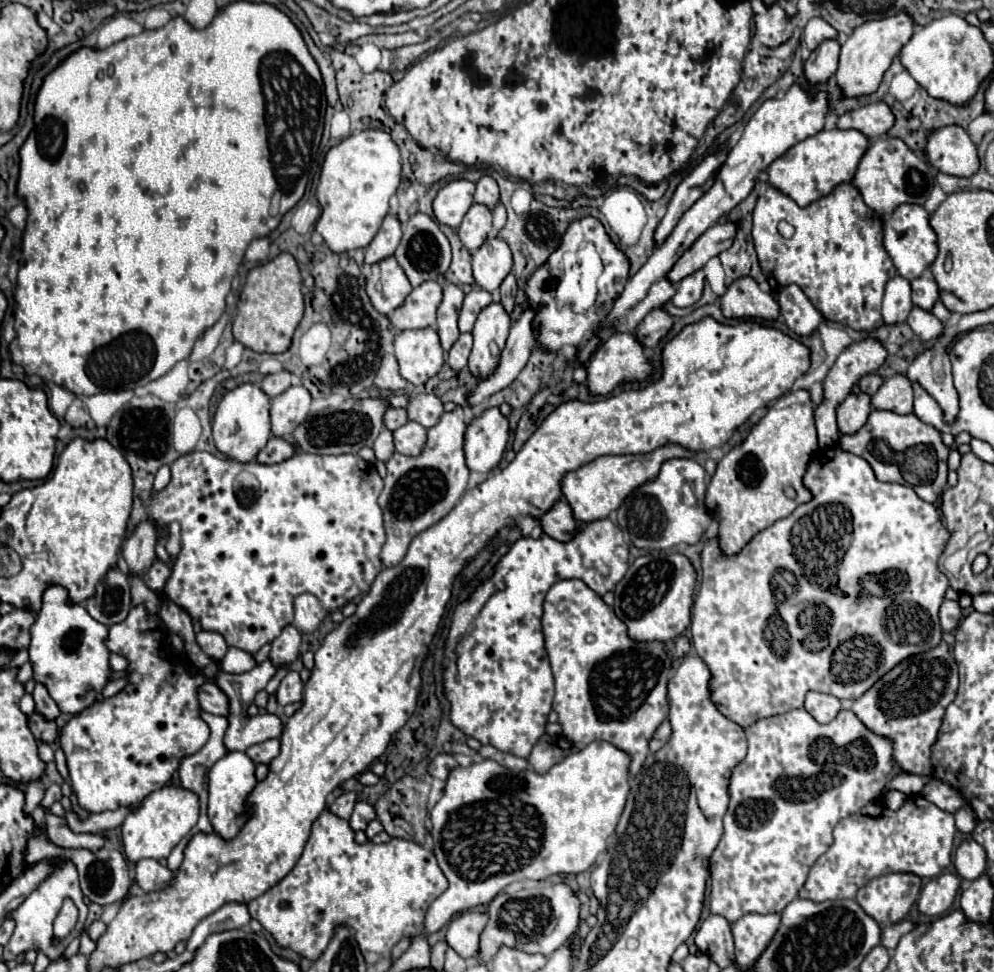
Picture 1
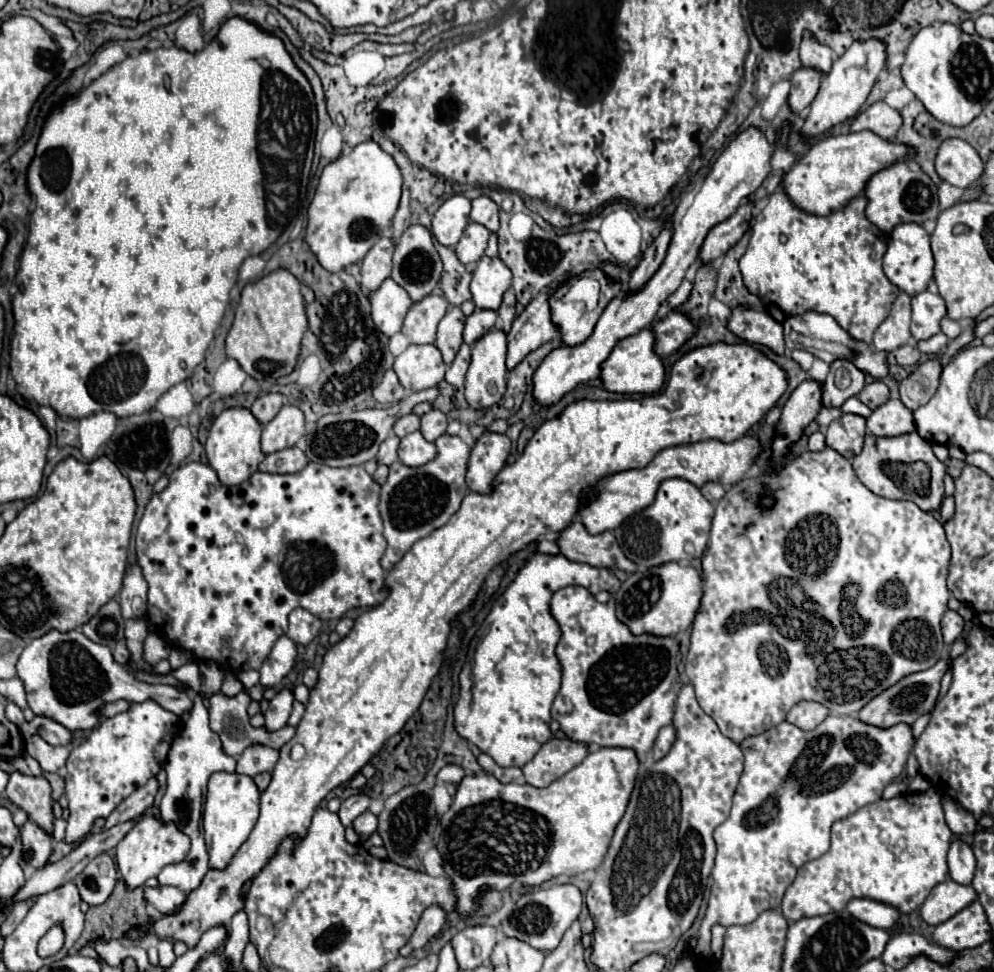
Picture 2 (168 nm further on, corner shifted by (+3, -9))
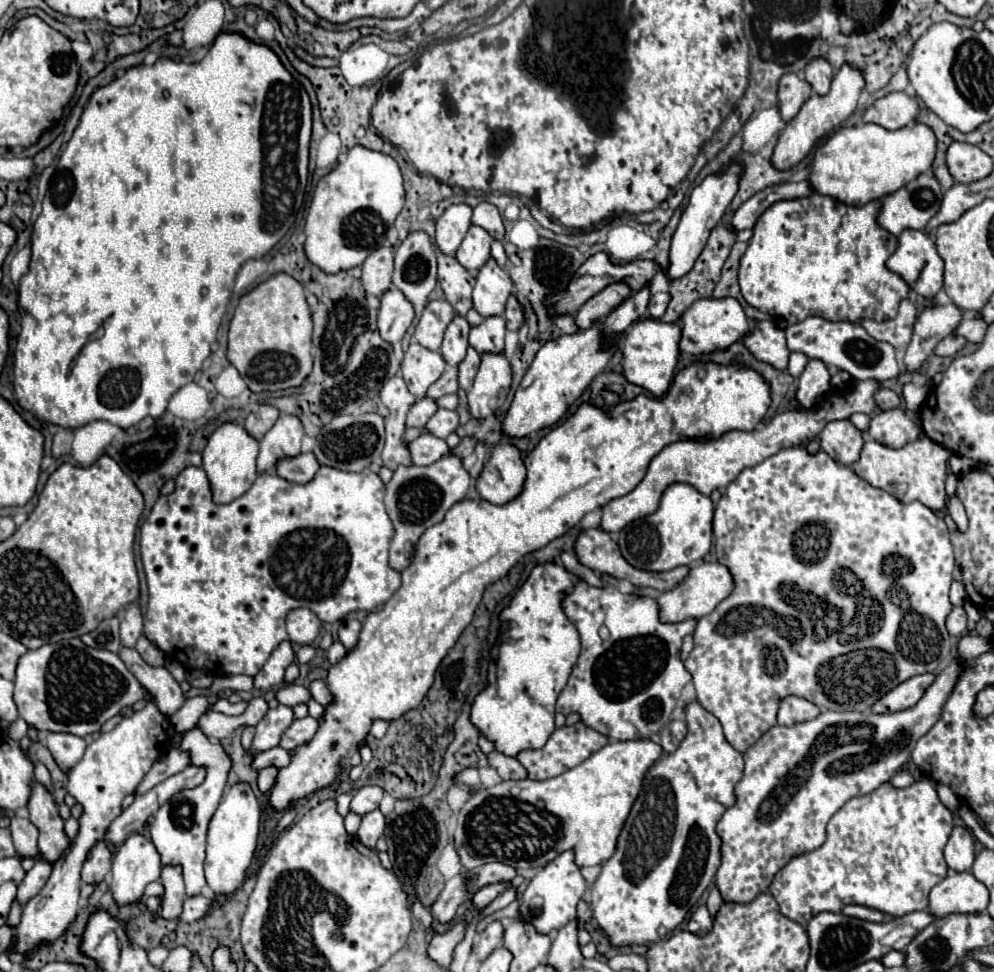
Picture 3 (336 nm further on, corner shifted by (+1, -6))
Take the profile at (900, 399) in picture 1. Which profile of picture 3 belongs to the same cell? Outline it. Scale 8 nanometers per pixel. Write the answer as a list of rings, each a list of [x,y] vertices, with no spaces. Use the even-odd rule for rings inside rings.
[[[900,407],[876,413],[868,427],[868,435],[888,447],[902,447],[904,443],[918,439],[920,433],[922,427],[916,425],[914,419]]]

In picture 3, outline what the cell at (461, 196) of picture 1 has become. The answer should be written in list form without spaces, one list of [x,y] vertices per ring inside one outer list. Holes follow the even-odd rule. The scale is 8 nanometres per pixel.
[[[454,203],[436,219],[436,243],[442,253],[446,255],[456,253],[470,227],[470,217],[472,217],[470,205]]]

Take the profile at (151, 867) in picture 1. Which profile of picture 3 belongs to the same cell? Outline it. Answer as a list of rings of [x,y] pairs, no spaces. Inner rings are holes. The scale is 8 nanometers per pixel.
[[[194,895],[194,897],[186,897],[184,899],[184,909],[180,913],[180,921],[186,921],[186,923],[192,923],[196,919],[202,919],[204,915],[208,915],[210,911],[210,905],[212,901],[210,899],[204,899],[202,895]]]

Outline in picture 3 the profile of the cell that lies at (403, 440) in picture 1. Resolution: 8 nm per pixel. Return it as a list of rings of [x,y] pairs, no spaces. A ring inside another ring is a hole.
[[[424,433],[418,439],[414,439],[412,443],[408,443],[408,451],[410,451],[414,465],[432,465],[442,455],[446,455],[450,451],[450,447],[446,445],[444,439]]]

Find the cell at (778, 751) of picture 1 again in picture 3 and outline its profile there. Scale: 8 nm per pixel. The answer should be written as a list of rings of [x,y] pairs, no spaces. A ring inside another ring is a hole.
[[[960,659],[950,661],[938,671],[936,681],[928,687],[926,695],[912,709],[876,715],[858,711],[824,711],[808,723],[792,727],[774,725],[768,729],[746,753],[744,753],[744,777],[738,781],[734,793],[736,803],[726,809],[718,821],[718,835],[722,839],[722,863],[716,873],[716,885],[726,903],[752,903],[760,893],[766,893],[774,881],[774,875],[786,867],[794,857],[810,853],[824,845],[826,825],[830,817],[852,797],[862,797],[876,791],[882,783],[888,783],[910,757],[912,745],[940,719],[942,705],[956,683],[956,677],[964,663]]]

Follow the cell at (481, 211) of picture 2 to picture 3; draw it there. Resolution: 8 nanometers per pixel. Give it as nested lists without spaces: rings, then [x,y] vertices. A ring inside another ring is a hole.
[[[480,201],[474,207],[474,215],[472,215],[472,223],[486,229],[494,239],[502,239],[504,237],[504,225],[502,225],[502,215],[498,211],[496,205],[488,203],[488,201]]]

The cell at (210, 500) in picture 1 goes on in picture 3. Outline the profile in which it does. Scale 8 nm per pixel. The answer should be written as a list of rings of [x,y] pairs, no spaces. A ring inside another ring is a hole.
[[[322,465],[312,481],[308,483],[290,483],[276,473],[260,473],[254,485],[234,499],[232,503],[218,505],[212,501],[212,489],[210,481],[206,477],[206,471],[202,467],[186,467],[176,477],[176,489],[160,497],[150,511],[150,515],[144,519],[140,527],[140,553],[142,553],[142,565],[146,573],[146,581],[149,592],[146,609],[146,621],[144,621],[144,635],[156,643],[158,649],[162,649],[168,657],[182,663],[182,667],[196,667],[204,669],[210,675],[216,673],[228,673],[228,675],[256,675],[260,667],[266,663],[274,647],[288,639],[286,630],[286,615],[290,609],[306,607],[312,613],[318,615],[320,621],[334,623],[342,619],[350,611],[374,611],[378,605],[384,605],[398,589],[400,589],[400,573],[388,567],[388,545],[392,539],[392,523],[388,519],[386,507],[384,507],[384,483],[376,473],[370,469],[364,469],[360,473],[348,473],[334,467]]]

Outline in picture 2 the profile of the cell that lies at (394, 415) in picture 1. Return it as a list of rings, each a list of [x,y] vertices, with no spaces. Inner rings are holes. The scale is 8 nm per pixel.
[[[408,414],[408,416],[402,416],[402,418],[394,424],[394,434],[400,436],[400,438],[404,438],[406,434],[410,434],[410,432],[414,432],[414,430],[418,430],[418,428],[420,428],[420,416]]]

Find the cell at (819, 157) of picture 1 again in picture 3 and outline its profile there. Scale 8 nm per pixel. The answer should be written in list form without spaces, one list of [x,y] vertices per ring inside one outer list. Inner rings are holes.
[[[874,123],[844,127],[832,133],[816,149],[808,183],[816,193],[832,197],[844,205],[864,205],[904,187],[916,175],[926,173],[932,167],[934,151],[936,137],[930,127],[920,123],[910,123],[896,131],[886,131]]]

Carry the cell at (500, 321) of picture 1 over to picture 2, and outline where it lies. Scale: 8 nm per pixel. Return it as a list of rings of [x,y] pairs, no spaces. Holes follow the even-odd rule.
[[[498,328],[484,334],[474,350],[466,374],[466,402],[474,410],[486,410],[506,392],[506,334]]]

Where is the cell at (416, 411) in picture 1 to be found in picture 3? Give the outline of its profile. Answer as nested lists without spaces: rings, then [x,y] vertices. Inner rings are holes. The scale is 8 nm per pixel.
[[[438,409],[426,423],[426,431],[440,439],[446,439],[452,431],[456,431],[456,427],[458,427],[458,415],[456,411],[450,409]]]

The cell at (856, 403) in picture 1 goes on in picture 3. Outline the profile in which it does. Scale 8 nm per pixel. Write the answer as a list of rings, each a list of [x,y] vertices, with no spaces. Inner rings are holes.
[[[848,419],[830,421],[820,433],[820,447],[838,463],[852,465],[860,457],[864,445],[862,431]]]

